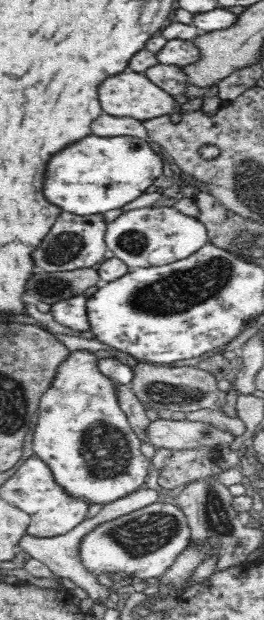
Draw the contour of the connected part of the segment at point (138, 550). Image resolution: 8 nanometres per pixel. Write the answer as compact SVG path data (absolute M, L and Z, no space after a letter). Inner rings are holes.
M166 499L98 524L82 537L79 553L88 572L118 573L140 579L161 577L189 545L191 530L182 509Z

